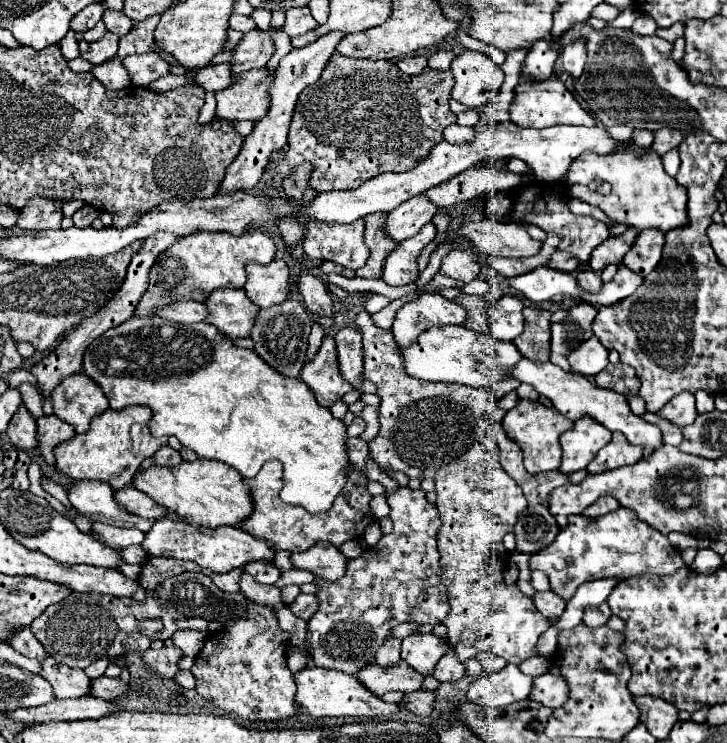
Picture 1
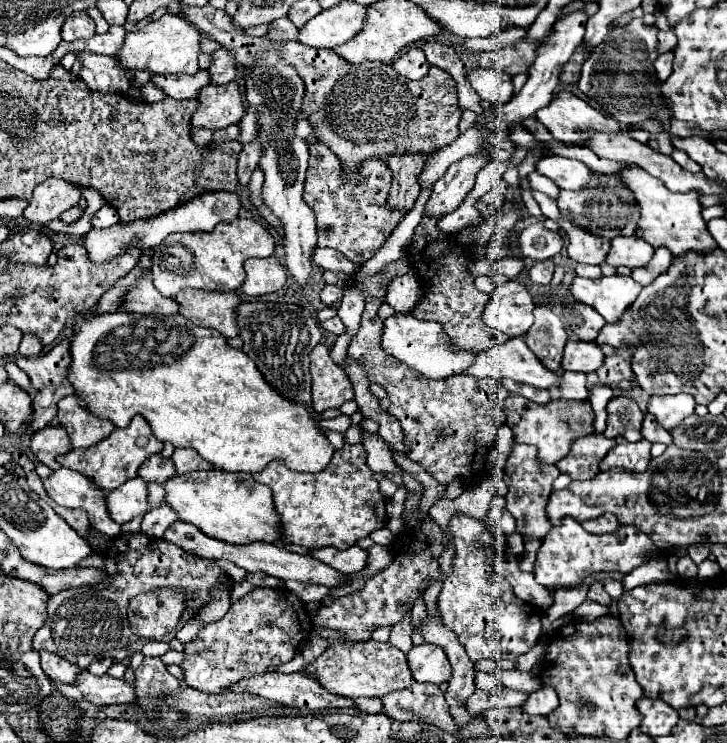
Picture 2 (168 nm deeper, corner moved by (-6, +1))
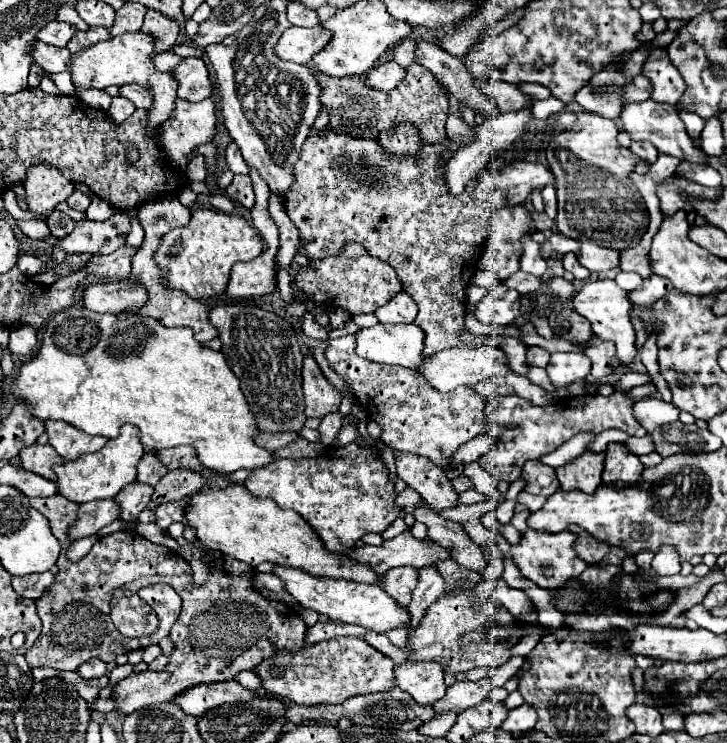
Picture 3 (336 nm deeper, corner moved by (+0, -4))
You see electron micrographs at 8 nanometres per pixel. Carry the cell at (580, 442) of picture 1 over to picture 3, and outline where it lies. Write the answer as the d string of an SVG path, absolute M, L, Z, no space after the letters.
M587 450L577 460L559 466L555 472L561 482L561 490L581 490L585 494L593 494L601 484L603 460L605 460L605 452Z

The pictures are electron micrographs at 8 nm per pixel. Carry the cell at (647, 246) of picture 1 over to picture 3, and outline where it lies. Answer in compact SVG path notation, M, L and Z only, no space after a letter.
M651 274L649 278L643 280L641 290L629 292L629 298L631 298L633 304L651 306L651 304L657 302L659 298L663 298L671 288L673 288L673 284L671 284L667 278L661 278L661 276L657 276L657 274Z

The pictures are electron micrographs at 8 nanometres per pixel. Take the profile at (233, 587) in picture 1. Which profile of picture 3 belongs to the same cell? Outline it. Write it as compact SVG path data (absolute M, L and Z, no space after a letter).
M55 494L53 498L31 498L29 502L49 520L53 534L61 542L61 558L57 560L61 572L55 576L57 582L51 586L51 590L47 590L43 598L35 602L37 614L43 622L43 630L37 642L25 652L27 662L31 666L77 670L83 662L91 658L99 658L103 662L115 662L119 654L129 654L131 650L147 648L149 644L158 644L161 641L161 634L153 638L125 638L123 634L119 634L119 630L115 628L109 616L109 600L113 598L113 592L117 588L135 582L141 576L191 574L193 570L189 562L181 554L165 546L157 546L133 530L123 530L99 538L85 558L71 562L66 552L73 544L73 540L67 536L67 530L77 522L77 510L79 510L77 502L69 502L69 498L61 494Z

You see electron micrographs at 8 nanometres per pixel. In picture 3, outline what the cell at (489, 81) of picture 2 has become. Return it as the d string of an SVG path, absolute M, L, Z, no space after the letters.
M487 80L481 84L481 94L489 96L495 100L501 112L511 112L511 110L521 110L525 102L529 100L527 94L521 94L515 84L501 82L501 80Z

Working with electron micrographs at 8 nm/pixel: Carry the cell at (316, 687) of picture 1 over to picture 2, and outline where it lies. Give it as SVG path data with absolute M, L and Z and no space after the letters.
M263 673L259 677L245 677L241 683L235 683L231 687L231 693L251 693L251 695L259 695L265 697L269 701L277 701L289 707L299 707L299 709L309 709L309 711L317 711L317 709L333 709L333 707L353 707L355 701L347 699L347 697L337 697L327 693L313 677L307 677L305 673L291 673L291 675L283 675L283 673Z

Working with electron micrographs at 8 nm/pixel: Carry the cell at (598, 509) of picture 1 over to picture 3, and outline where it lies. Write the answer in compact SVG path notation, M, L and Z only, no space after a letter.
M571 526L569 530L571 530L573 534L577 534L577 546L575 546L575 550L577 550L579 558L587 560L589 564L591 564L591 562L595 564L595 562L603 560L603 558L609 554L609 544L607 544L607 542L601 542L601 540L597 540L597 538L589 536L587 530L581 530L579 526Z

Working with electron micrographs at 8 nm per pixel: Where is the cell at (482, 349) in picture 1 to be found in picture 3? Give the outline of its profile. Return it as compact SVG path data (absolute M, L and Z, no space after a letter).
M377 324L357 332L357 354L379 364L419 368L427 360L423 348L425 332L417 324Z

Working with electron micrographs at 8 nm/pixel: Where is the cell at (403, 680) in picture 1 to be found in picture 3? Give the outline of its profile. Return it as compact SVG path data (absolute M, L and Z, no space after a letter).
M333 638L301 648L297 654L277 654L273 662L263 662L255 672L263 678L263 688L297 704L341 704L357 694L371 694L395 688L395 664L379 650L359 638Z

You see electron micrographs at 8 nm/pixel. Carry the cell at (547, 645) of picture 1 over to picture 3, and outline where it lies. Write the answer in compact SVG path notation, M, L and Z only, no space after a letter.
M483 678L477 682L455 682L453 686L447 688L447 694L437 700L433 704L435 712L445 712L445 710L453 710L453 712L461 712L465 708L477 706L481 700L487 698L487 694L493 690L493 682L491 678Z

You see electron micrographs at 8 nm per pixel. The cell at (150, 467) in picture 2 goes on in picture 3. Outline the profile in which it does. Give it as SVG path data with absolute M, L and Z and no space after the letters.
M139 480L125 486L125 490L121 490L121 494L117 494L117 498L115 498L121 506L121 518L123 520L137 520L139 512L147 508L151 494L153 494L153 486L143 484Z

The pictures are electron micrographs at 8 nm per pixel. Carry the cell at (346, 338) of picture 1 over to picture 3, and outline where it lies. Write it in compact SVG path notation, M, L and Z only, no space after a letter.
M395 448L391 450L395 454L397 476L405 480L407 486L415 488L433 510L457 506L457 492L453 490L443 468L417 454L401 452Z

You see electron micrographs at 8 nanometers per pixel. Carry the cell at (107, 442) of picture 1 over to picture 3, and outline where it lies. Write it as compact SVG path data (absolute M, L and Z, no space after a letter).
M125 424L121 426L121 434L113 440L109 440L99 452L93 454L85 454L77 460L65 462L61 466L55 466L55 474L57 474L57 484L59 484L59 492L79 504L91 502L91 500L103 500L103 498L113 498L117 496L117 492L127 486L129 482L133 482L137 478L137 464L143 458L145 446L139 440L139 430L133 424Z

